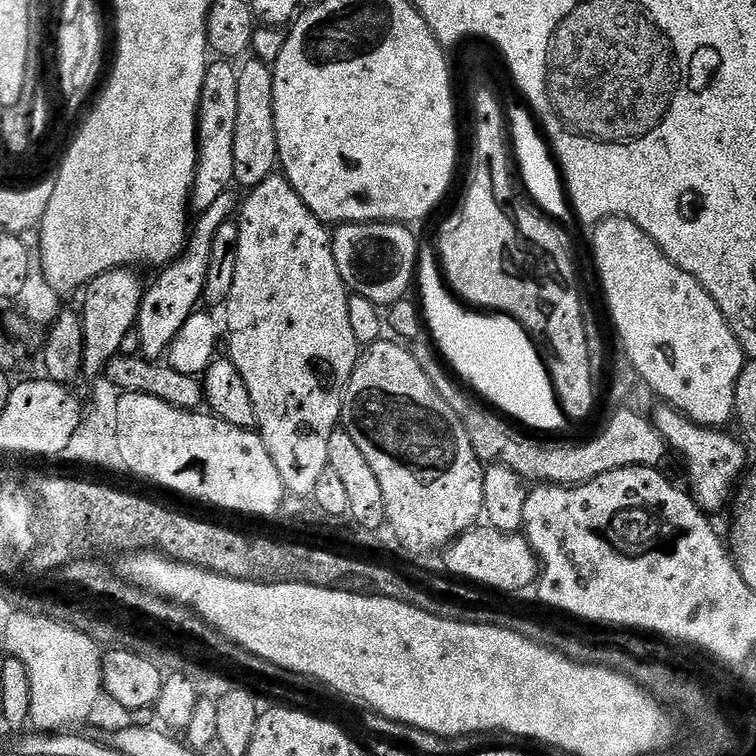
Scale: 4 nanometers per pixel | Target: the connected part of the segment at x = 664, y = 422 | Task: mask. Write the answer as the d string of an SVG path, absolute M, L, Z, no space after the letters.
M671 406L660 407L664 408L658 409L656 416L654 415L656 429L662 434L665 445L671 451L673 448L684 459L684 464L688 467L688 480L692 483L690 492L696 504L703 512L715 514L727 500L729 503L737 487L735 484L738 484L745 471L745 445L739 439L736 441L734 437L727 436L727 431L698 425Z

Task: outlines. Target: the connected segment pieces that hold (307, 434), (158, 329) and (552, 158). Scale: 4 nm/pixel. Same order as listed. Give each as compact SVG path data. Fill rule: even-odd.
M273 174L266 178L258 187L251 189L243 197L238 208L238 254L234 266L234 286L230 286L230 294L226 301L228 308L228 352L227 355L238 366L238 374L242 374L242 382L246 382L246 390L250 390L250 402L254 402L256 428L259 431L266 450L270 450L270 458L274 458L274 466L284 483L284 490L288 496L311 498L314 494L314 485L322 470L328 466L330 454L330 434L341 423L340 411L344 405L344 391L350 382L350 374L354 374L354 366L360 360L362 346L354 338L354 329L350 327L350 306L348 305L349 290L344 284L342 274L338 274L338 266L334 262L332 237L324 221L319 220L312 211L302 202L302 198L290 186L290 182L283 174Z
M235 191L223 192L210 206L210 210L199 213L191 227L188 243L177 260L165 264L155 273L156 281L147 285L138 310L136 330L140 341L140 353L146 360L159 361L167 353L170 345L178 338L182 326L201 307L204 300L206 274L210 274L210 254L212 239L218 234L218 226L229 223L238 208Z
M522 106L509 111L508 121L518 172L525 191L529 192L527 195L551 219L558 220L562 214L562 204L571 207L576 202L576 195L574 185L568 181L566 161L561 159L560 148L558 142L554 140L550 126L543 123L538 125L535 117ZM537 127L540 129L540 134Z

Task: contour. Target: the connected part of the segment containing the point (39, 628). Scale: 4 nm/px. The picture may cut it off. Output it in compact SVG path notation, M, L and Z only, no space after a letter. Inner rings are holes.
M13 611L4 628L4 648L30 674L30 724L41 732L75 729L96 708L102 697L102 648L86 634L48 617Z

